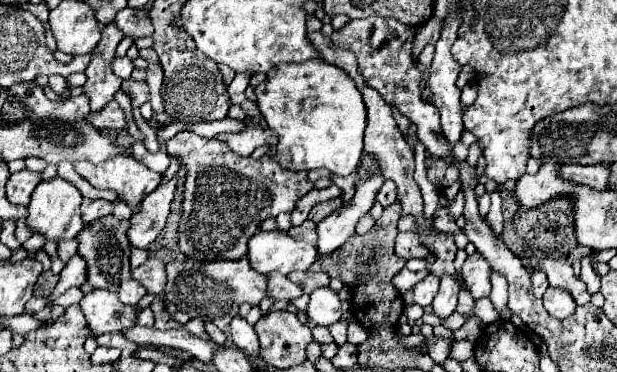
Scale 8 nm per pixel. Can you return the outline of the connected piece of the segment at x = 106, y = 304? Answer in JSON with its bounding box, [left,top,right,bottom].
[79,290,137,334]

